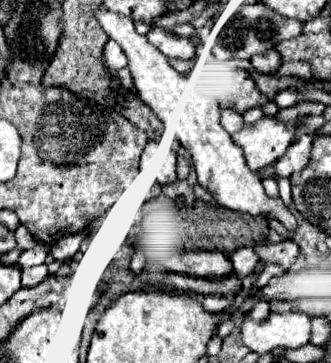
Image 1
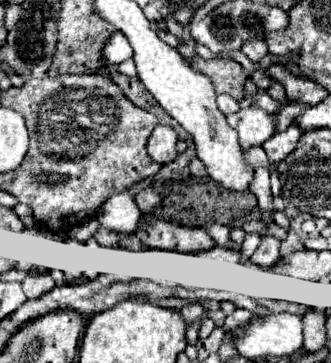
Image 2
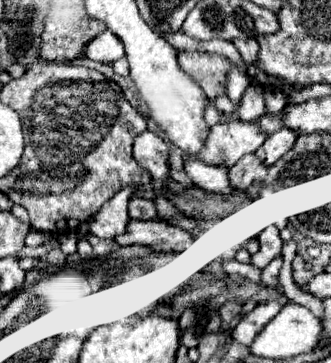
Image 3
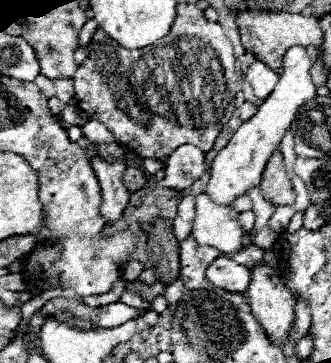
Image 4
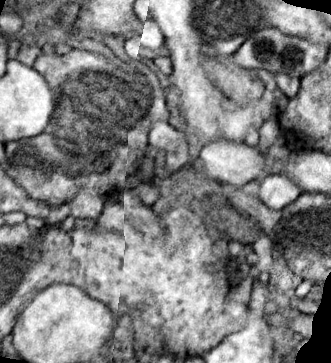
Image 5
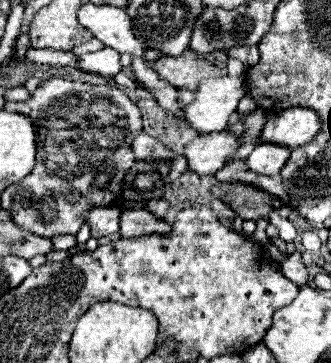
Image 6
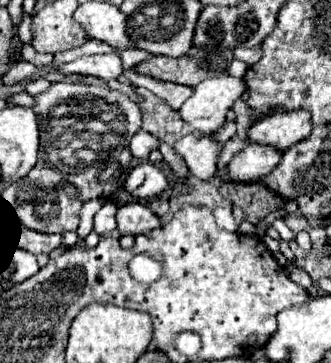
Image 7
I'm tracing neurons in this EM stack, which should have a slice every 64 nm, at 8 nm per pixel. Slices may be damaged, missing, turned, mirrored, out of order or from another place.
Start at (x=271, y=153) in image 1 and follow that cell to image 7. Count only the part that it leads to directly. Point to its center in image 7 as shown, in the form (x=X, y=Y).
(x=201, y=155)

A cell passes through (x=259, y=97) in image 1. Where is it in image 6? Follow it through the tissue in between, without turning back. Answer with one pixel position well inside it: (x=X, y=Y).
(x=187, y=72)

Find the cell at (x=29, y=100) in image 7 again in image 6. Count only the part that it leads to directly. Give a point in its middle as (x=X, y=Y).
(x=20, y=94)

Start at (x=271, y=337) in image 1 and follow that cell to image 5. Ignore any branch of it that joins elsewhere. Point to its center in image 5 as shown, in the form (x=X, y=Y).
(x=247, y=359)

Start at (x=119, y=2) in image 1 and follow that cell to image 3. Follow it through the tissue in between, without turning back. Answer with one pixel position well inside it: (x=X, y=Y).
(x=164, y=0)

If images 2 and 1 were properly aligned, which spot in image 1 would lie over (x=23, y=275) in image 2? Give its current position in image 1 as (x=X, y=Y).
(x=20, y=261)

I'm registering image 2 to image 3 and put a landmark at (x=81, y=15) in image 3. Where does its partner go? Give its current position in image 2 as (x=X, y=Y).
(x=84, y=19)

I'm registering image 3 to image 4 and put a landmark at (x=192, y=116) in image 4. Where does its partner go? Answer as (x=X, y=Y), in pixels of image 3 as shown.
(x=106, y=119)

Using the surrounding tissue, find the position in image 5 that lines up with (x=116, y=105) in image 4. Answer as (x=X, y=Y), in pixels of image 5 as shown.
(x=73, y=177)

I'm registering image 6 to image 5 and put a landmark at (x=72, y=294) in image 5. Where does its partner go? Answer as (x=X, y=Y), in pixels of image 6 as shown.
(x=115, y=309)

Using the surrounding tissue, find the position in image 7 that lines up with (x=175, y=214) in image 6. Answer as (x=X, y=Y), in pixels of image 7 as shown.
(x=175, y=215)

